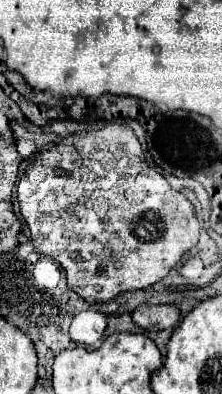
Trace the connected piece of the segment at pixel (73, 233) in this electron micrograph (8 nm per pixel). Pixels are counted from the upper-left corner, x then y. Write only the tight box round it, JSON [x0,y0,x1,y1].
[18,124,200,304]

